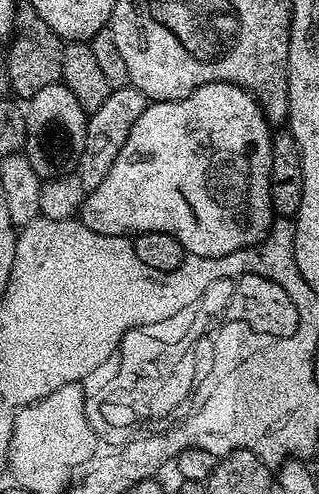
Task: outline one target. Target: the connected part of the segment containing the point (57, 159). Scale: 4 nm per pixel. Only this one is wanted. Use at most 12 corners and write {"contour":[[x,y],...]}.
{"contour":[[64,82],[24,109],[42,181],[76,173],[87,114]]}

